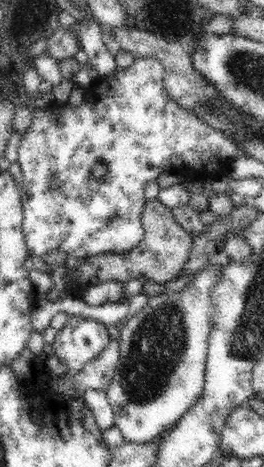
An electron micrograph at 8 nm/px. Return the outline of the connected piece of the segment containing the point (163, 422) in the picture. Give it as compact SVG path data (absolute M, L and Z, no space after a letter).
M225 265L200 269L180 292L157 293L130 316L120 330L119 362L106 396L114 411L114 426L129 443L147 444L173 426L202 396L206 380L211 325L211 288L221 280Z

